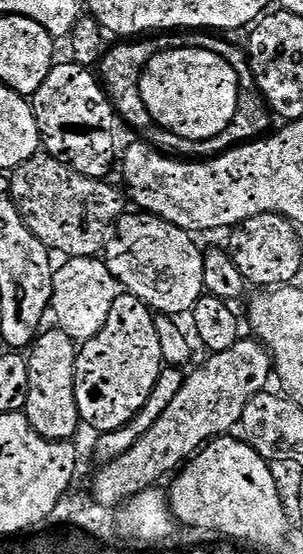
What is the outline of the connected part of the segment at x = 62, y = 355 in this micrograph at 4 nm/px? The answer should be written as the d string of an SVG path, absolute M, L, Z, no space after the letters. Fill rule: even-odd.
M41 331L27 353L28 369L30 370L30 394L26 398L24 415L30 426L42 434L47 440L73 439L79 428L82 428L78 402L76 401L76 357L78 355L77 341L71 339L68 333Z

